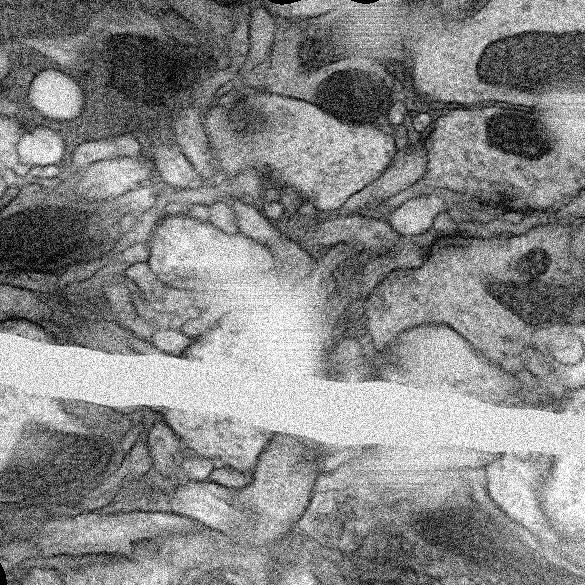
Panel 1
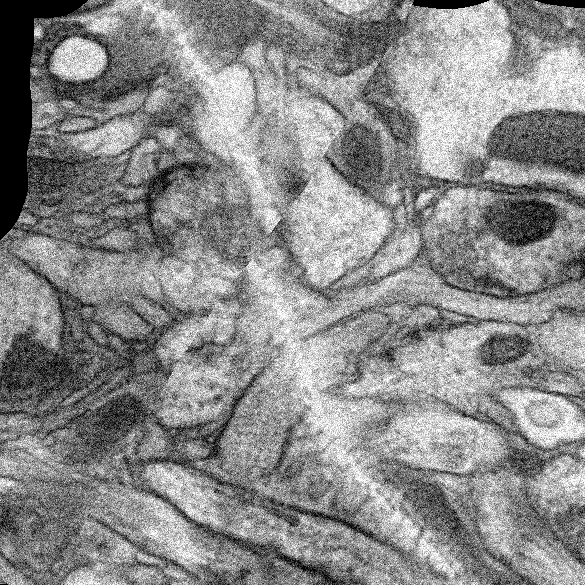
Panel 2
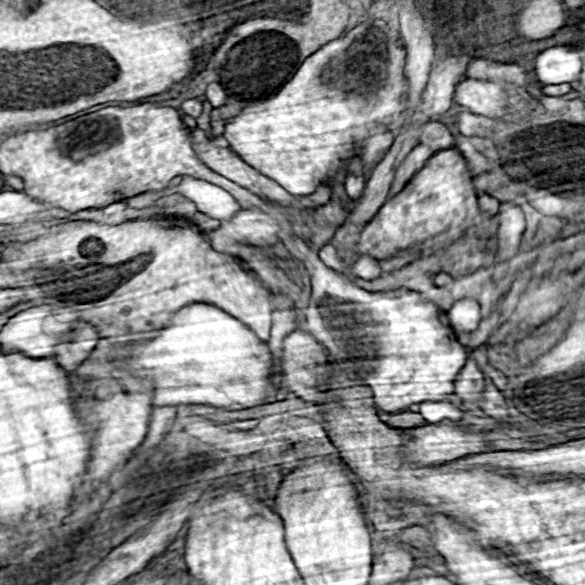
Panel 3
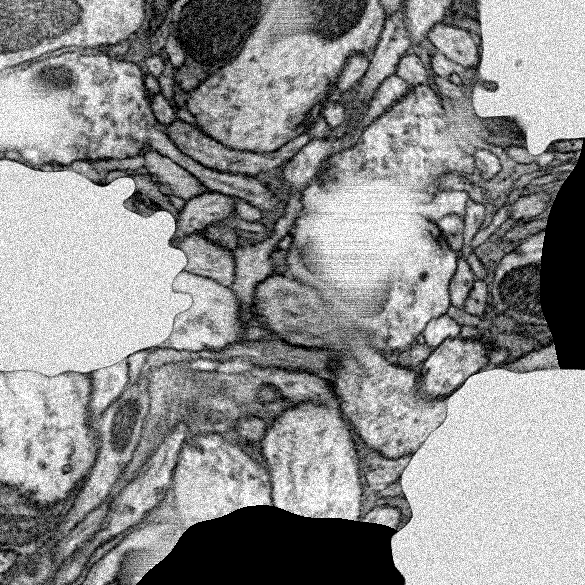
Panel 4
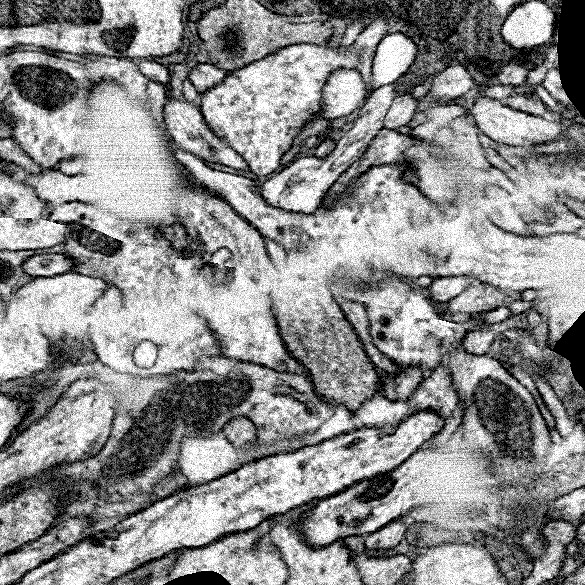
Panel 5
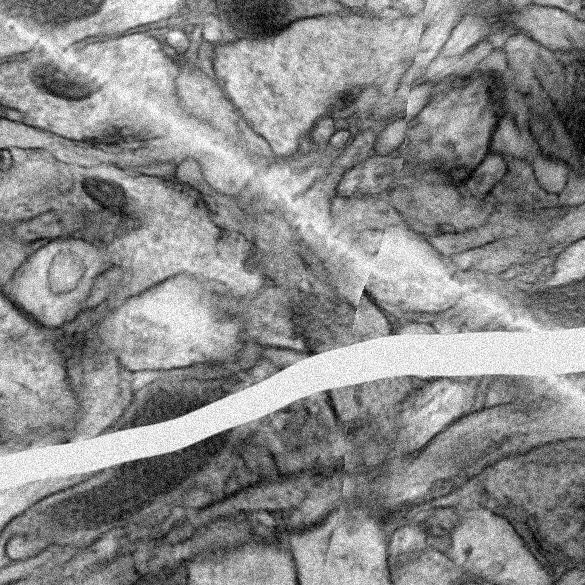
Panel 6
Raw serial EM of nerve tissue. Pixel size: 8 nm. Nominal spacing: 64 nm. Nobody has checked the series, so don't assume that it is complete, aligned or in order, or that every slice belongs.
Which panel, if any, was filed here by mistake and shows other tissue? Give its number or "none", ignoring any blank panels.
none

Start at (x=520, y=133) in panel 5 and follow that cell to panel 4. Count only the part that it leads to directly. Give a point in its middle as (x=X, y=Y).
(x=457, y=45)

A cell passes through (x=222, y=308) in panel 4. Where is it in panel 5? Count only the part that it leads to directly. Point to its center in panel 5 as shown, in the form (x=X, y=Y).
(x=179, y=340)

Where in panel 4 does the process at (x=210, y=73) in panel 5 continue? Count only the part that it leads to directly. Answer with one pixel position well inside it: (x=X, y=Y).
(x=176, y=53)

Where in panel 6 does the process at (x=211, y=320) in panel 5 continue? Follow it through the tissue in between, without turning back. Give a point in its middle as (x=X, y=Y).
(x=269, y=315)

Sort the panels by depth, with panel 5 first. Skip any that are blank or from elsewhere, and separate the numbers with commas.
5, 2, 6, 1, 3, 4

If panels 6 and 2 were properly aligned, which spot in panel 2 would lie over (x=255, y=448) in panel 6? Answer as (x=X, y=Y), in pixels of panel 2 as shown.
(x=349, y=497)

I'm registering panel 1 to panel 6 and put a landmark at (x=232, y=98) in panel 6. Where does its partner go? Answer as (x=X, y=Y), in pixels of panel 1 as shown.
(x=382, y=165)

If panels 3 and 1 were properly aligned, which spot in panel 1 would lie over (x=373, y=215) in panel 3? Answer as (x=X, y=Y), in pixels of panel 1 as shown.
(x=257, y=242)

